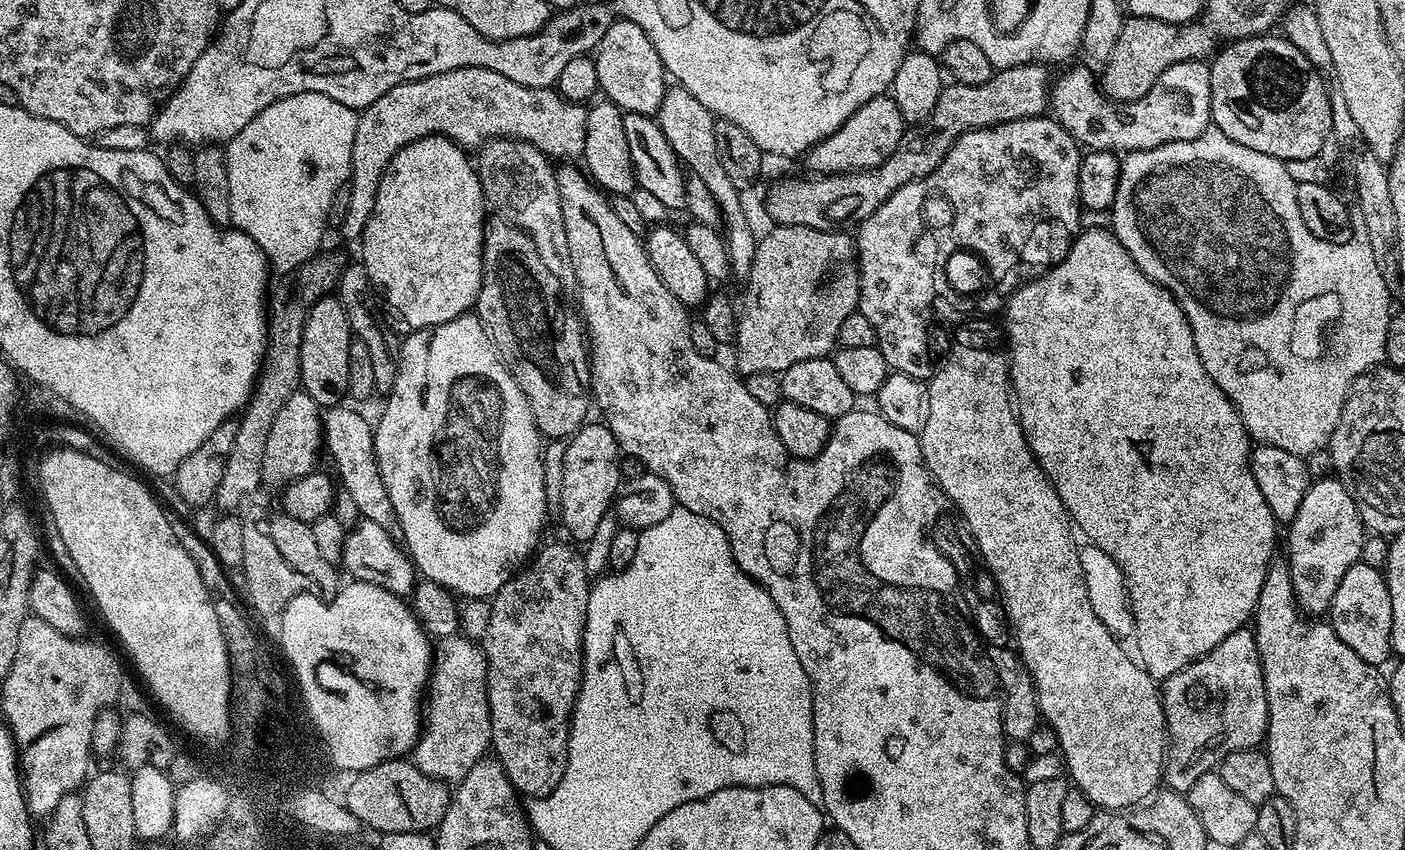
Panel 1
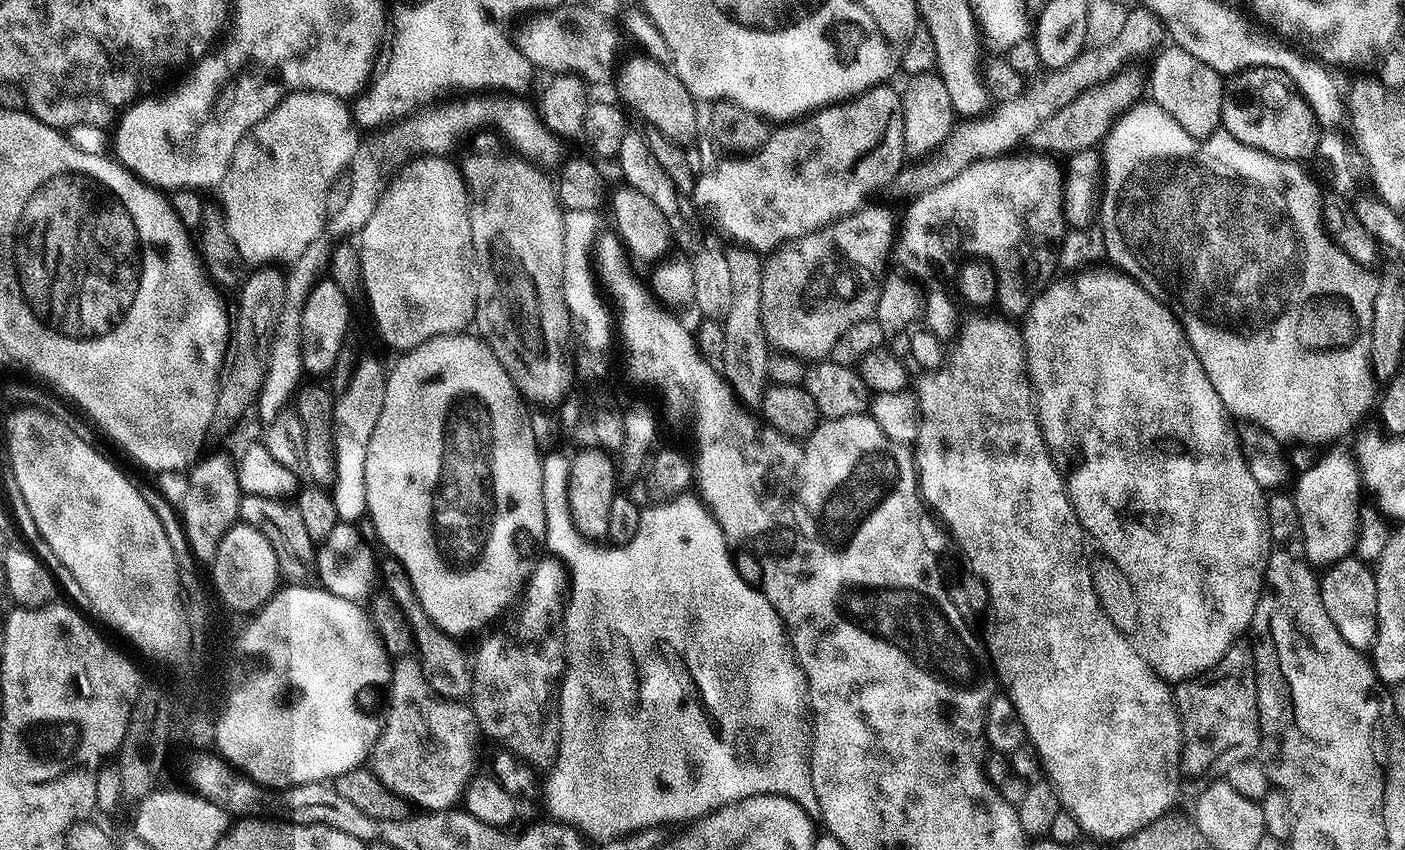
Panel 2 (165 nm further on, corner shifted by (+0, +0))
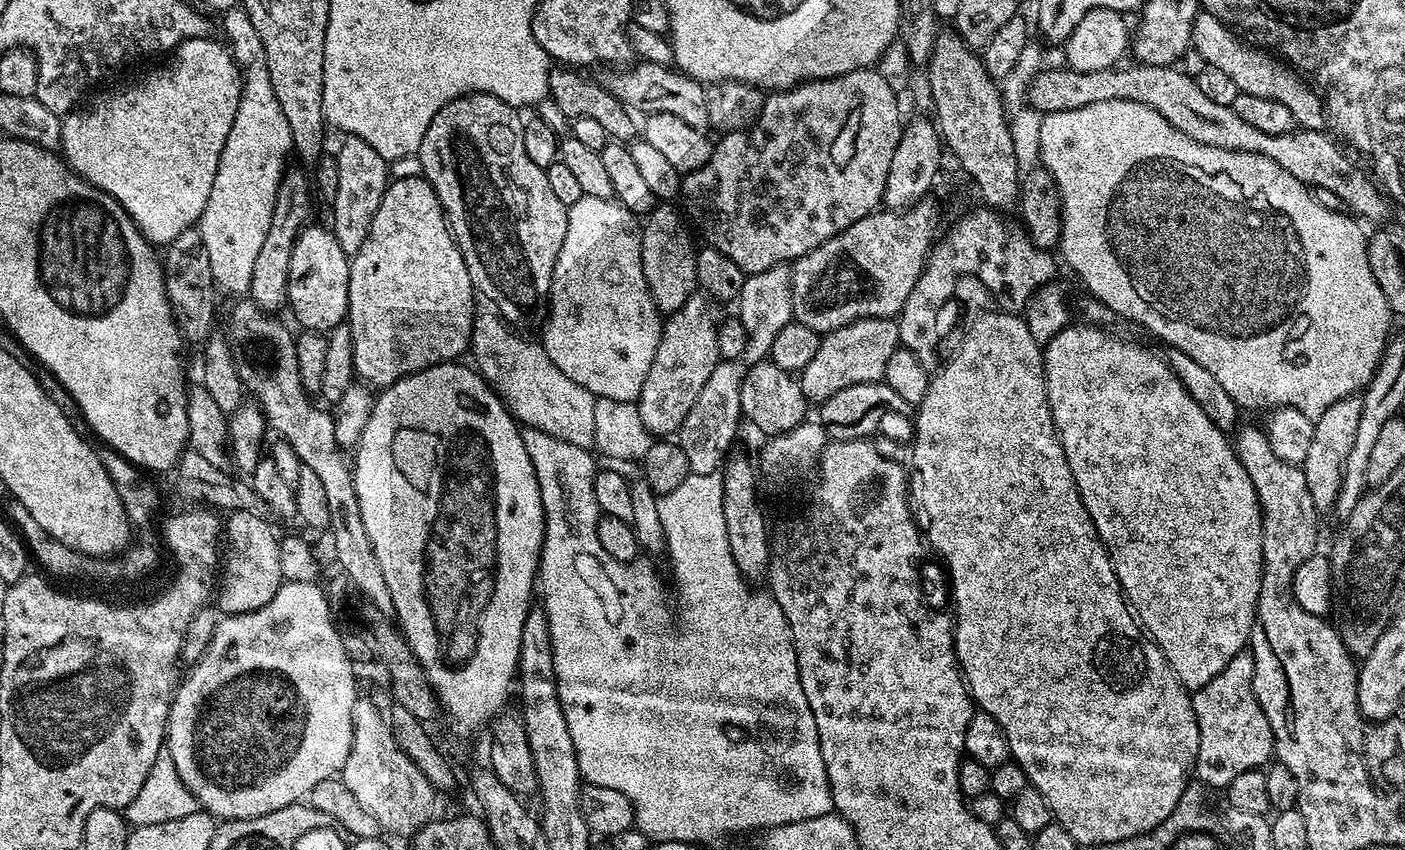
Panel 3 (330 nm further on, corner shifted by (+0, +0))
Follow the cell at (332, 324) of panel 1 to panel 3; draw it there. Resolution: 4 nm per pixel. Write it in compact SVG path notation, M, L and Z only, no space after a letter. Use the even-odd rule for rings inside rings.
M331 227L300 229L290 254L288 275L288 303L301 329L309 332L329 333L348 318L348 265L350 257L343 252Z

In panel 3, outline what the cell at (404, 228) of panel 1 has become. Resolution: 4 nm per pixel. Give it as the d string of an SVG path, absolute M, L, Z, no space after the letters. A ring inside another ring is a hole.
M423 175L414 177L402 177L393 179L388 184L381 205L370 222L369 233L366 234L365 242L361 249L351 257L348 265L348 285L350 286L350 298L348 299L348 318L347 326L354 342L354 366L356 376L365 385L373 386L377 384L377 389L383 390L389 384L398 382L401 376L409 376L412 372L421 372L424 368L429 368L435 364L447 364L456 362L469 351L471 342L471 326L478 311L478 293L472 287L470 274L466 262L460 253L460 247L456 244L456 237L452 234L452 229L448 227L448 221L444 219L444 208L438 202L438 194L430 186L430 182L425 180Z

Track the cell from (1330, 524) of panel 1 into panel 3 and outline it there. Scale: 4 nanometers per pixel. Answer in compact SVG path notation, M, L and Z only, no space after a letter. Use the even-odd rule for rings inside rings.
M1359 395L1342 398L1334 402L1330 410L1315 417L1310 450L1307 451L1302 467L1317 513L1324 514L1327 508L1329 511L1336 507L1338 490L1342 486L1342 470L1346 466L1346 454L1350 454L1351 448L1354 447L1354 438L1358 435L1358 422L1361 418L1362 402Z

